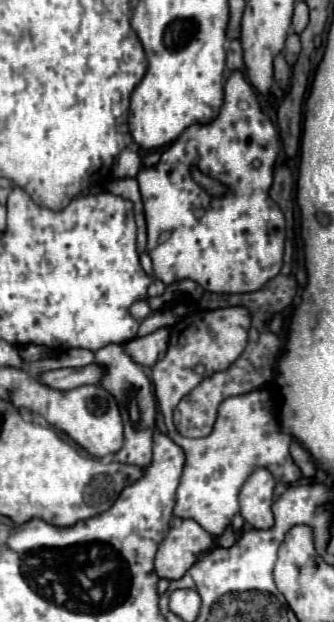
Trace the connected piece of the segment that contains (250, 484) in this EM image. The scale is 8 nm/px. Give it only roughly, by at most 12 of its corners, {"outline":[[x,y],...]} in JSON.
{"outline":[[258,468],[240,490],[240,514],[272,528],[276,480]]}

